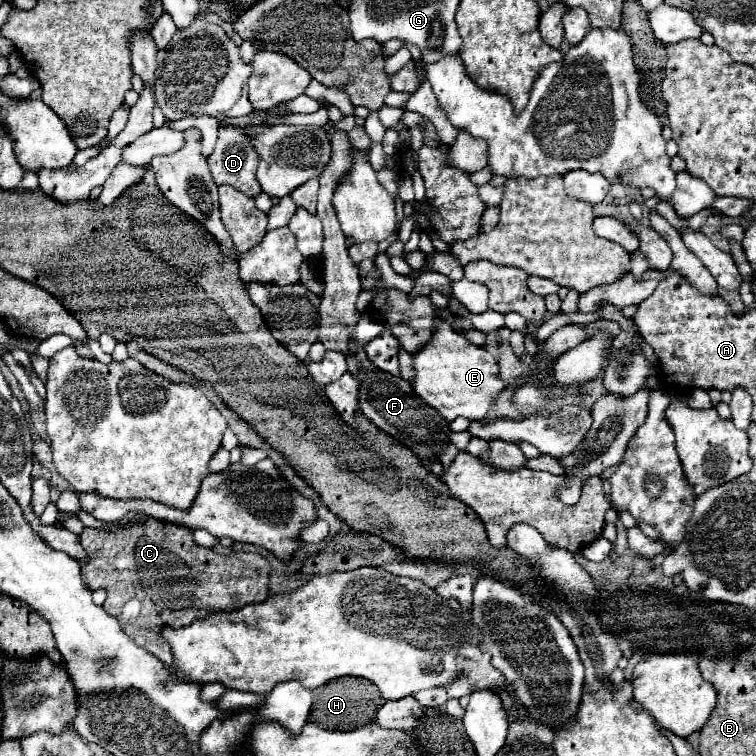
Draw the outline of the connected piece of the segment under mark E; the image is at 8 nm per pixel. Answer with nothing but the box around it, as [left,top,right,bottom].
[411,318,505,422]

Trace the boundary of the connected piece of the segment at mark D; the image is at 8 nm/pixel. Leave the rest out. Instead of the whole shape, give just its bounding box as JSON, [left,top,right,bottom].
[207,124,263,198]

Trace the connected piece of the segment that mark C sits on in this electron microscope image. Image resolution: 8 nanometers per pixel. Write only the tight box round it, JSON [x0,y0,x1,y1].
[79,516,269,666]

